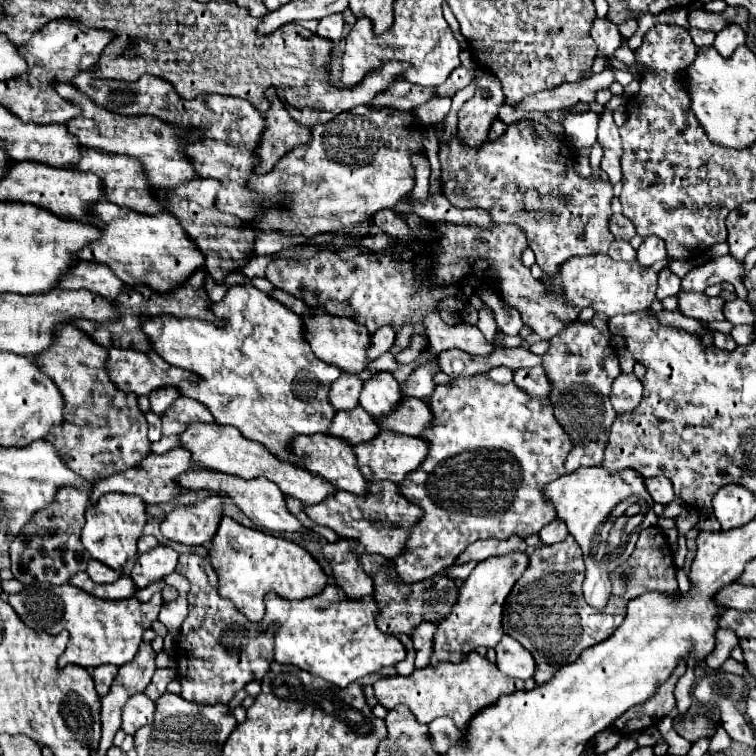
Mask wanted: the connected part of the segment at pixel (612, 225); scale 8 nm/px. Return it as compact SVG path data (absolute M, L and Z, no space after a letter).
M613 214L609 219L609 231L613 233L615 239L623 239L623 241L631 241L635 235L635 227L633 223L623 217L623 214Z

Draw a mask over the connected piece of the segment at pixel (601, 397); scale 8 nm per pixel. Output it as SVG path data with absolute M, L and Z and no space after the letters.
M595 313L595 317L587 323L569 323L559 337L551 339L549 351L543 355L543 367L553 385L549 399L553 401L555 417L575 443L565 461L567 473L579 467L601 465L607 433L617 415L609 401L609 393L613 379L621 373L617 353L611 347L607 317L599 317L599 313Z

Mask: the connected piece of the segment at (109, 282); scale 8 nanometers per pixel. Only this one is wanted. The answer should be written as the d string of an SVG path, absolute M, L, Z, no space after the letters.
M79 261L79 265L75 265L75 273L71 273L71 277L67 277L67 281L63 281L63 285L59 287L87 289L107 299L117 299L125 289L125 283L115 273L111 273L107 265L99 265L93 261Z

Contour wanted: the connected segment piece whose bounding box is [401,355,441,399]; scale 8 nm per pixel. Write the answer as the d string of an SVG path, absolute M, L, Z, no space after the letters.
M437 355L431 357L429 361L421 363L411 375L409 379L403 383L401 387L401 393L407 397L417 397L417 399L425 399L427 395L431 395L435 391L435 383L433 383L433 377L435 373L441 371L439 369L439 361L437 361Z

